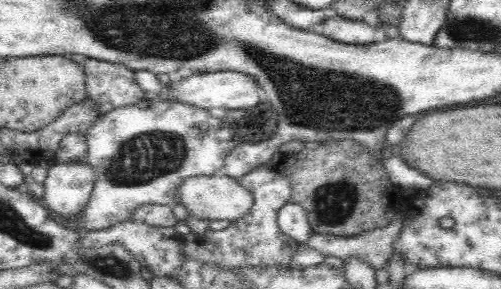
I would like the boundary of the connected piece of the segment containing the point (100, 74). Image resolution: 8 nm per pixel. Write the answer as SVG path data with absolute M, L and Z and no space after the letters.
M86 59L82 71L87 98L98 100L101 117L113 110L137 106L144 96L137 84L135 71L126 66L99 59Z

